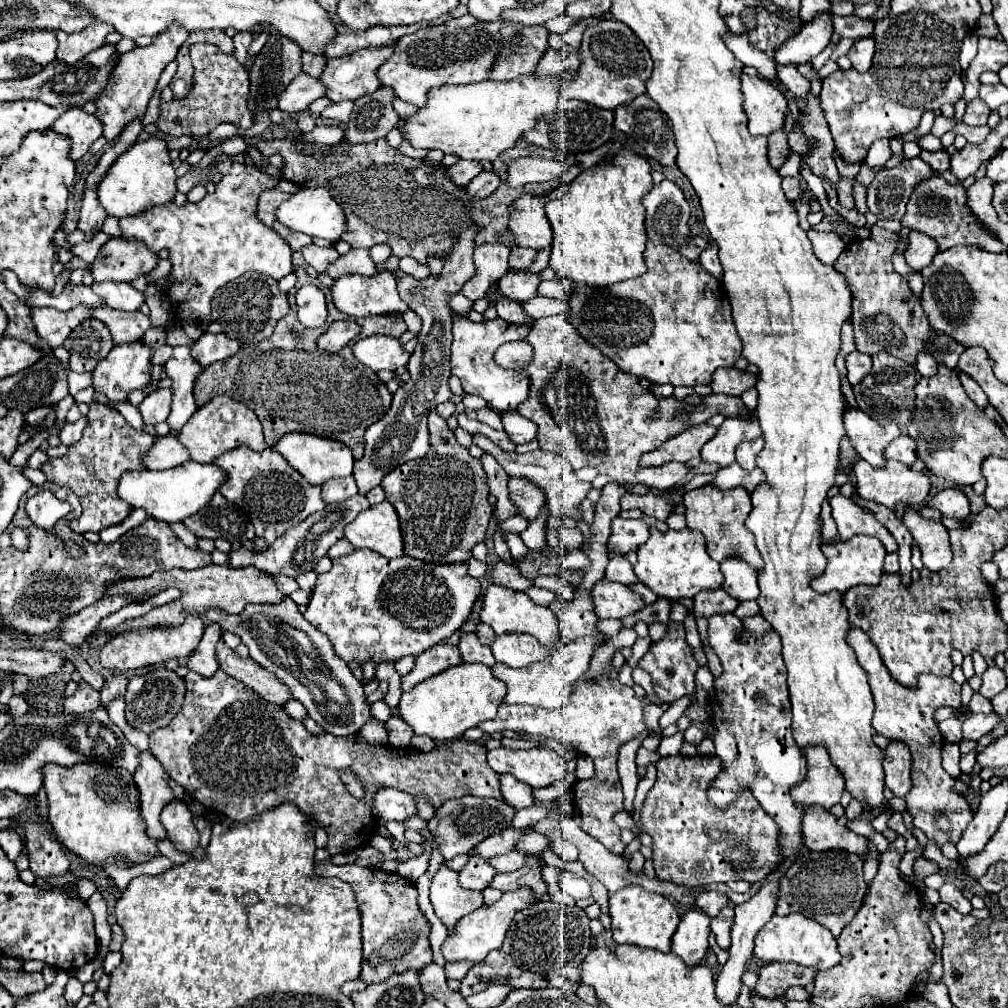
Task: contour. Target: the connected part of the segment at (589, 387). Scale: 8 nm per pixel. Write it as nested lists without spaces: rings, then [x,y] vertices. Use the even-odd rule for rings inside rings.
[[[564,314],[536,320],[524,340],[532,346],[534,356],[530,364],[522,366],[522,370],[530,376],[530,398],[522,402],[522,406],[518,406],[518,412],[538,424],[536,440],[540,442],[540,450],[560,454],[574,470],[594,466],[600,474],[606,474],[608,478],[612,478],[612,482],[618,482],[632,494],[648,494],[650,488],[640,484],[634,476],[640,456],[682,434],[688,426],[686,420],[678,414],[682,410],[688,410],[690,406],[700,404],[704,396],[694,392],[682,402],[678,402],[674,396],[656,398],[650,390],[640,386],[640,378],[634,378],[632,374],[622,374],[622,370],[618,370],[618,366],[610,358],[606,358],[596,346],[588,344]]]

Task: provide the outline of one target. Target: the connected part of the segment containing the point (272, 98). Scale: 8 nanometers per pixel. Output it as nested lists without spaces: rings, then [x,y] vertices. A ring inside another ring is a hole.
[[[272,32],[266,46],[260,50],[260,54],[256,56],[256,62],[250,70],[250,98],[248,98],[248,108],[252,110],[254,114],[254,120],[256,124],[250,128],[250,130],[244,130],[242,136],[260,136],[264,130],[272,128],[272,122],[268,118],[268,110],[276,108],[278,106],[278,96],[282,94],[282,90],[286,90],[286,86],[302,72],[302,62],[300,62],[300,46],[278,34],[278,32]]]

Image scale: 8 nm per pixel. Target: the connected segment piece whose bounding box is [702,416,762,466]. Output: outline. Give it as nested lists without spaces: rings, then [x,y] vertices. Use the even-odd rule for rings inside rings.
[[[726,418],[718,428],[716,436],[702,446],[702,460],[716,462],[720,466],[730,466],[734,462],[734,450],[744,440],[754,440],[762,436],[758,418]]]

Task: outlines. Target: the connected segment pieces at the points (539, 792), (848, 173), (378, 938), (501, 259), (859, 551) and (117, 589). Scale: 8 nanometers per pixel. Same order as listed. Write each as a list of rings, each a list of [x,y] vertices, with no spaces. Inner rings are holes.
[[[566,774],[560,782],[554,782],[550,784],[548,788],[536,788],[532,790],[532,798],[534,798],[534,804],[552,804],[558,796],[562,796],[570,786],[574,786],[576,778],[572,774]]]
[[[837,151],[834,152],[833,158],[837,166],[839,175],[843,178],[852,178],[854,180],[860,171],[861,165],[859,163],[849,164],[845,162],[840,157]]]
[[[316,862],[318,876],[334,876],[348,882],[356,894],[362,912],[362,940],[364,958],[360,980],[370,986],[384,982],[394,974],[404,974],[406,970],[420,970],[432,962],[432,950],[428,942],[430,924],[418,910],[416,886],[402,878],[400,874],[390,874],[380,868],[364,868],[358,864],[330,864]]]
[[[478,244],[474,248],[474,266],[476,276],[462,288],[462,294],[470,298],[472,302],[478,298],[484,298],[490,286],[498,282],[508,272],[508,256],[510,248],[506,244]]]
[[[854,536],[854,538],[844,540],[844,542],[824,544],[822,546],[822,552],[828,558],[828,566],[822,572],[822,576],[818,576],[812,582],[812,588],[816,592],[826,594],[826,592],[838,590],[838,592],[844,594],[852,586],[858,586],[858,584],[876,586],[880,582],[880,576],[884,572],[884,556],[886,556],[886,550],[884,550],[882,542],[878,542],[878,538],[872,538],[872,536]]]
[[[210,564],[198,570],[168,570],[168,572],[158,572],[152,574],[150,578],[130,578],[130,582],[114,582],[114,586],[110,586],[110,590],[106,590],[104,596],[154,596],[166,588],[178,588],[182,592],[180,598],[176,598],[174,602],[154,608],[150,610],[150,614],[144,614],[142,618],[134,618],[130,622],[122,622],[122,626],[118,626],[118,630],[112,630],[108,636],[118,636],[124,634],[128,630],[140,630],[140,628],[170,628],[170,626],[178,626],[184,622],[184,618],[188,614],[194,616],[202,616],[206,610],[210,608],[218,608],[224,610],[226,614],[240,614],[244,610],[246,604],[276,604],[284,598],[284,594],[276,588],[274,580],[270,576],[266,576],[264,572],[260,572],[254,566],[248,568],[228,568],[228,566],[218,566],[218,564]]]

